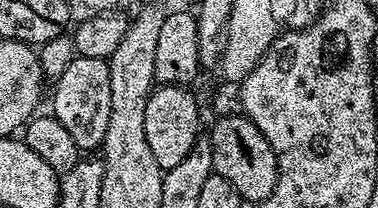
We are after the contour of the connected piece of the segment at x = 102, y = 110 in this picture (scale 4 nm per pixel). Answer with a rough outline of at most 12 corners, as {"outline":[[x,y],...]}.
{"outline":[[74,57],[55,80],[51,114],[81,152],[110,125],[110,69]]}

